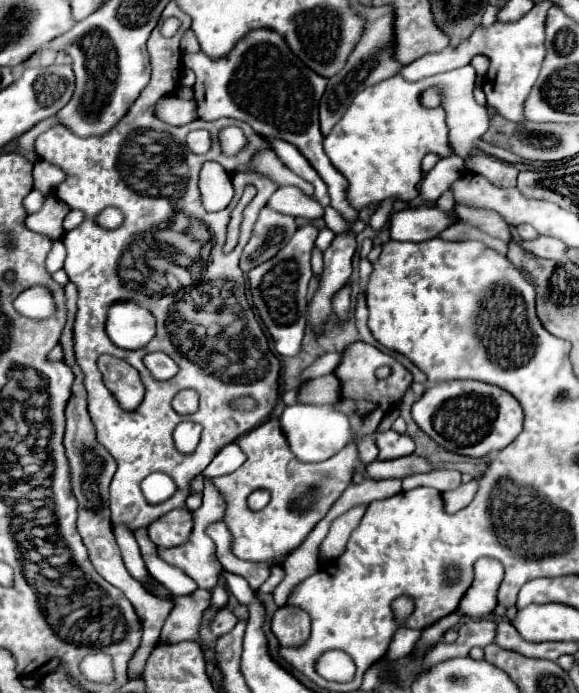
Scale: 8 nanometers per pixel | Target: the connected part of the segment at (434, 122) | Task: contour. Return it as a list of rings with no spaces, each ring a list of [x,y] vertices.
[[[461,68],[435,74],[419,82],[407,82],[401,76],[393,76],[355,96],[347,114],[325,138],[329,160],[349,180],[349,200],[353,206],[361,210],[367,204],[381,202],[391,196],[401,200],[417,198],[418,185],[423,178],[423,156],[429,152],[439,154],[440,158],[453,154],[447,142],[445,110],[441,106],[434,109],[424,107],[420,95],[433,86],[457,86],[457,82],[461,82]]]

